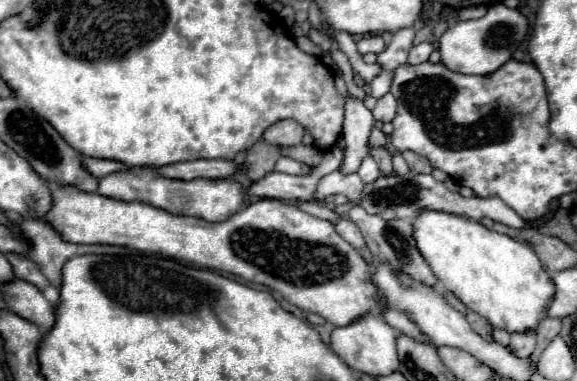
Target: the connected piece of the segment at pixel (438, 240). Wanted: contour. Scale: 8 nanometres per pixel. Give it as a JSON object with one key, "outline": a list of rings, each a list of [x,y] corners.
{"outline":[[[422,212],[414,220],[414,232],[416,244],[438,282],[460,298],[468,310],[488,320],[492,328],[532,332],[548,316],[556,286],[528,244],[492,232],[466,216],[446,212]]]}

